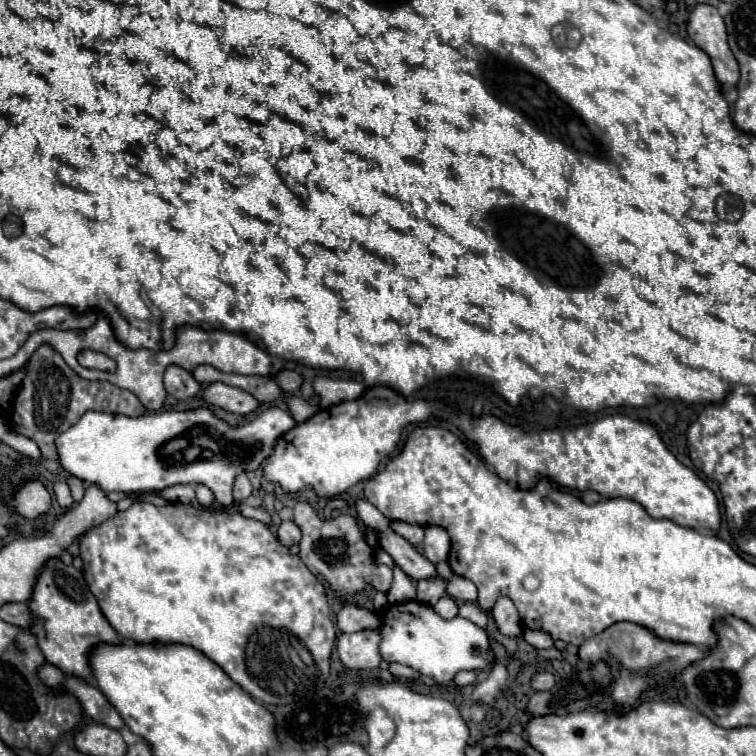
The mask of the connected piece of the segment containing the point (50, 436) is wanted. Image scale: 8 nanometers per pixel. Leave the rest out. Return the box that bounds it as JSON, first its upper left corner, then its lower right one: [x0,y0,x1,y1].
[9,344,145,460]

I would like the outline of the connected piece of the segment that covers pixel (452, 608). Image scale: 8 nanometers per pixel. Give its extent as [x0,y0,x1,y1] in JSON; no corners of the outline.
[433,596,459,618]

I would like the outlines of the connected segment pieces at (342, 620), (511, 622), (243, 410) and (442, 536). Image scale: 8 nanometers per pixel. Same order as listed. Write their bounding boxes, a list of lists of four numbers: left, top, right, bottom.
[[337,602,379,632],[491,596,523,638],[203,382,257,414],[423,526,451,562]]

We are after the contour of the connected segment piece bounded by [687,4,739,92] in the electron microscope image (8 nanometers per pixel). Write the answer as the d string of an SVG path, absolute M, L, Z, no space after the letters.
M701 4L691 10L687 24L689 38L707 52L715 68L715 78L721 84L721 92L729 92L739 82L739 64L729 50L725 22L715 6Z

